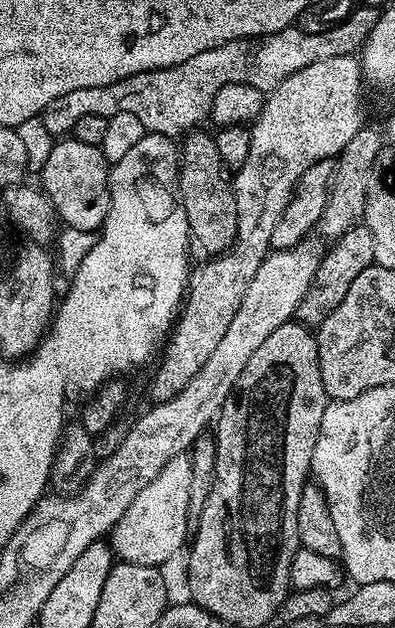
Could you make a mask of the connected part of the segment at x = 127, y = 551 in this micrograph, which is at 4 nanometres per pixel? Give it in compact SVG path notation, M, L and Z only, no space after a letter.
M179 453L162 467L162 471L142 491L138 491L138 499L126 507L126 515L118 519L118 523L110 534L113 554L120 561L164 567L164 564L179 551L185 548L190 537L188 520L190 514L190 487L192 486L192 458L188 453Z

